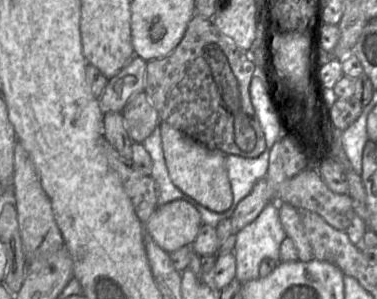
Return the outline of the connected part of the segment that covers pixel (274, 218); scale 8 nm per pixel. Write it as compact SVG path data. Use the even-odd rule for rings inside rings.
M271 201L253 222L236 234L233 251L236 279L244 283L259 278L263 259L280 261L280 246L286 236L279 218L279 203Z

